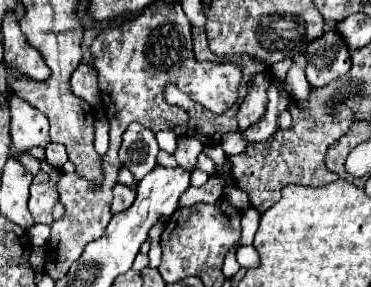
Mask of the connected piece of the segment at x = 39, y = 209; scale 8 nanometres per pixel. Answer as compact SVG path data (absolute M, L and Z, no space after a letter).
M20 156L20 162L28 172L32 172L34 180L30 186L30 200L28 200L28 210L34 216L38 224L52 224L52 208L58 200L58 190L56 182L60 178L60 170L50 166L48 162L40 162L36 158Z

